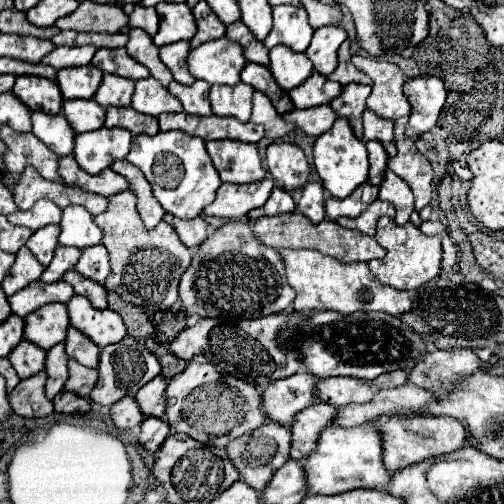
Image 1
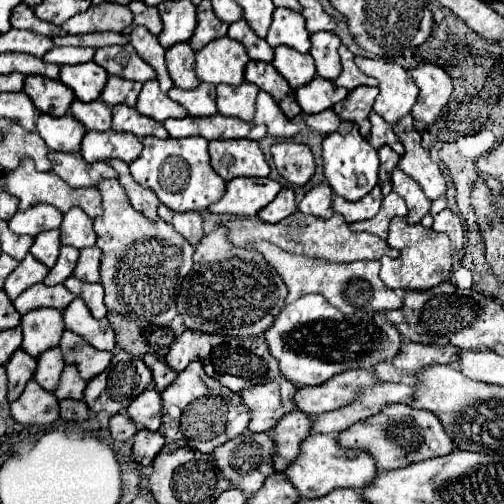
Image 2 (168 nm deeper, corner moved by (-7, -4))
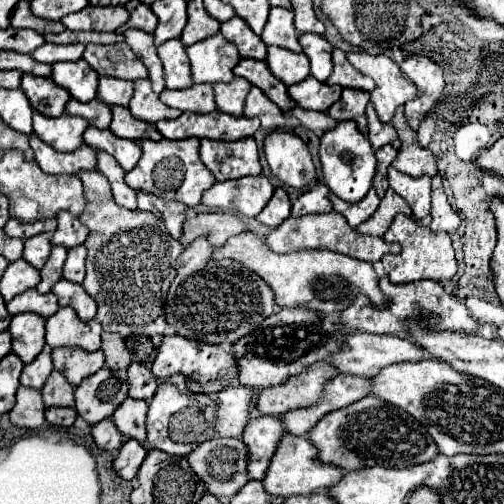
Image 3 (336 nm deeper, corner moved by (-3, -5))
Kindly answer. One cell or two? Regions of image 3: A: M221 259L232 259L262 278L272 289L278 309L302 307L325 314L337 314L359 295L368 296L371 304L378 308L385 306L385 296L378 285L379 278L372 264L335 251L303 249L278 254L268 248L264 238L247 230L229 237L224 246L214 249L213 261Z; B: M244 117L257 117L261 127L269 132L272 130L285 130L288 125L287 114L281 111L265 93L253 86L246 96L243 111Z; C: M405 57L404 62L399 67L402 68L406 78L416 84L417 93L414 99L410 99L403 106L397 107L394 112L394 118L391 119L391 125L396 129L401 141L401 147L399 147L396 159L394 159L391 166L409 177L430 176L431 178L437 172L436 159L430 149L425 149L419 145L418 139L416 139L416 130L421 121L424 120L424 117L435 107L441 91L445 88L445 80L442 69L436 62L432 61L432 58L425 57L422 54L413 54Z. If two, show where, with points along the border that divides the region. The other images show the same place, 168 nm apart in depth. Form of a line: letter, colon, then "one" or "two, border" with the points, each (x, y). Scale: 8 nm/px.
A: one
B: one
C: two, border (403, 106), (405, 120), (415, 130)

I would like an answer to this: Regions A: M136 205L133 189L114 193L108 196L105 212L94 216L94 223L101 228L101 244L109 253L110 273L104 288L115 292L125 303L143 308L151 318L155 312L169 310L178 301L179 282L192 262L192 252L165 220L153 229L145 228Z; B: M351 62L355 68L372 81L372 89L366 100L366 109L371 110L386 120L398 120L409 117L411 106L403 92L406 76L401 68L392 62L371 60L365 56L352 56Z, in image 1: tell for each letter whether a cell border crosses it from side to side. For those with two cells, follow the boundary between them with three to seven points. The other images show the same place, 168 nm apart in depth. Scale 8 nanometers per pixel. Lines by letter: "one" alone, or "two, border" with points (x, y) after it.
A: one
B: one

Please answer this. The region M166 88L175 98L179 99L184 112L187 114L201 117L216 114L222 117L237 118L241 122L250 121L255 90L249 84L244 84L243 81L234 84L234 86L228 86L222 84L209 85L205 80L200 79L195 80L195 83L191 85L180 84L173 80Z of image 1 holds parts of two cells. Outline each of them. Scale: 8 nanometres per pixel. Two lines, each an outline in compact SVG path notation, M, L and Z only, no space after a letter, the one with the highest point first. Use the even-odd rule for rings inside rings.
M173 80L166 88L179 99L187 114L201 117L213 114L209 100L210 85L205 80L195 80L191 85L180 84Z
M243 81L234 86L210 85L209 100L213 114L233 117L241 122L250 121L255 90Z

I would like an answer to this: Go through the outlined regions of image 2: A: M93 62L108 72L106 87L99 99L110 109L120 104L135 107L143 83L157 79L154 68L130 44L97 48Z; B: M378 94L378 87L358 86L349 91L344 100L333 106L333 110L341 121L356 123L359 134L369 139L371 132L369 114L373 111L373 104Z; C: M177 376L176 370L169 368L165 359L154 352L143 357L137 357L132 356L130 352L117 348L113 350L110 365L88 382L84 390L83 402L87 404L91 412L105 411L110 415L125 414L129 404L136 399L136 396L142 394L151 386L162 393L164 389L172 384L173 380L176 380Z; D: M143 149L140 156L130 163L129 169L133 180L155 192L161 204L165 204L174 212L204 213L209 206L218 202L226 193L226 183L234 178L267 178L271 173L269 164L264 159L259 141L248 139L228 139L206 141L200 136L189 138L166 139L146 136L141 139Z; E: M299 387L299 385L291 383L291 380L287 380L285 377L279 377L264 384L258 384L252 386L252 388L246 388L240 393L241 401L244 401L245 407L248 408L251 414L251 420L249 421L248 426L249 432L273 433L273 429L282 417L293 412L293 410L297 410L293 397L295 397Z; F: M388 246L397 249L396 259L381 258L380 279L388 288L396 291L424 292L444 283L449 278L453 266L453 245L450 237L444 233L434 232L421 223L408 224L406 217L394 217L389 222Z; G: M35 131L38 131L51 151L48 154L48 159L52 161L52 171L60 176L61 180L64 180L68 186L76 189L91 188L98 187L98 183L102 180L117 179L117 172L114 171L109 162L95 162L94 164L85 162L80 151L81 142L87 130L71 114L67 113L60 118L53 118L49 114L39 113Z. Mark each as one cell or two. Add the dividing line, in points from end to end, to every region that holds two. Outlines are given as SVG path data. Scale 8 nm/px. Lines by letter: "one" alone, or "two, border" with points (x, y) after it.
A: two, border (108, 75), (113, 74), (142, 83)
B: one
C: two, border (143, 357), (143, 361), (151, 372), (152, 385)
D: two, border (209, 141), (207, 151), (211, 167), (227, 182)
E: one
F: one
G: two, border (51, 151), (65, 151), (79, 152)

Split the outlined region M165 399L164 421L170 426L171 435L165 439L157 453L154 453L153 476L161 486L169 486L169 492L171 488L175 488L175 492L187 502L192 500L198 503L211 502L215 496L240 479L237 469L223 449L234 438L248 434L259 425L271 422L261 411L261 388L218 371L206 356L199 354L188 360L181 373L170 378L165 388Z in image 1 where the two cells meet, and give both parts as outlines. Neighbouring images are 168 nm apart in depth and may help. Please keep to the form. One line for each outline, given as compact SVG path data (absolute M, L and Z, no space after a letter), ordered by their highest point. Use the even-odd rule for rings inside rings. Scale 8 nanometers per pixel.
M201 354L189 359L185 369L170 378L165 388L165 399L164 421L170 426L170 433L187 434L196 443L216 448L216 450L223 450L234 438L248 434L259 425L271 422L261 411L261 388L218 371L217 367L214 367L213 363Z
M172 433L169 435L161 445L161 448L157 450L157 453L154 453L154 457L155 462L152 466L152 473L155 479L159 481L161 486L169 486L169 492L171 492L171 488L175 488L175 492L187 502L191 502L192 500L198 503L211 502L215 496L224 492L226 488L229 488L229 486L240 479L237 469L230 462L229 458L227 458L224 450L216 450L216 448L209 448L209 446L196 443L187 434Z

